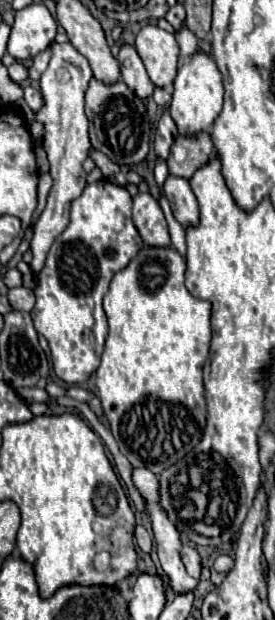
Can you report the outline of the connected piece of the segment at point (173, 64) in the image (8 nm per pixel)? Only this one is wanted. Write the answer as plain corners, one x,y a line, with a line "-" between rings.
147,24
135,36
135,48
145,64
151,82
159,88
171,86
177,74
179,58
179,44
175,34
165,32
155,24

